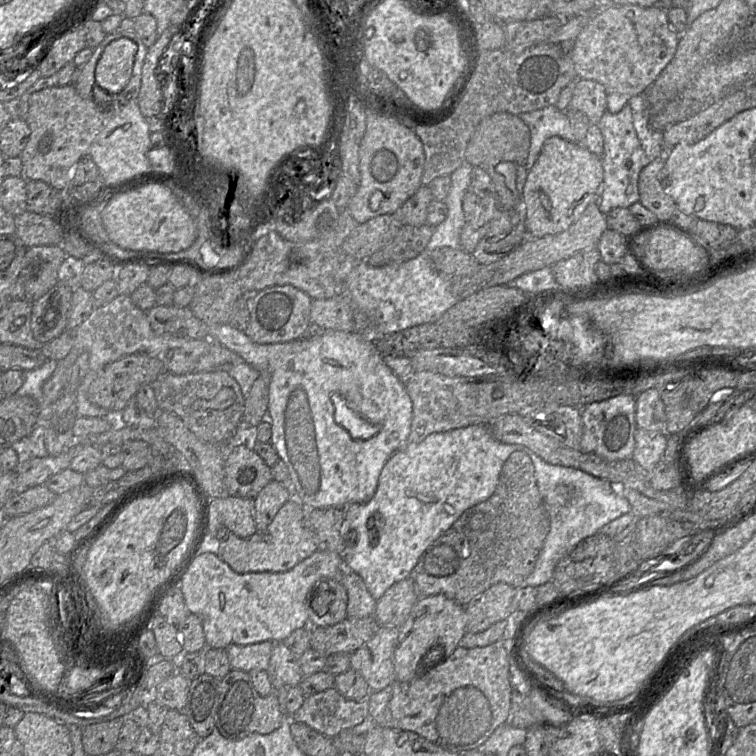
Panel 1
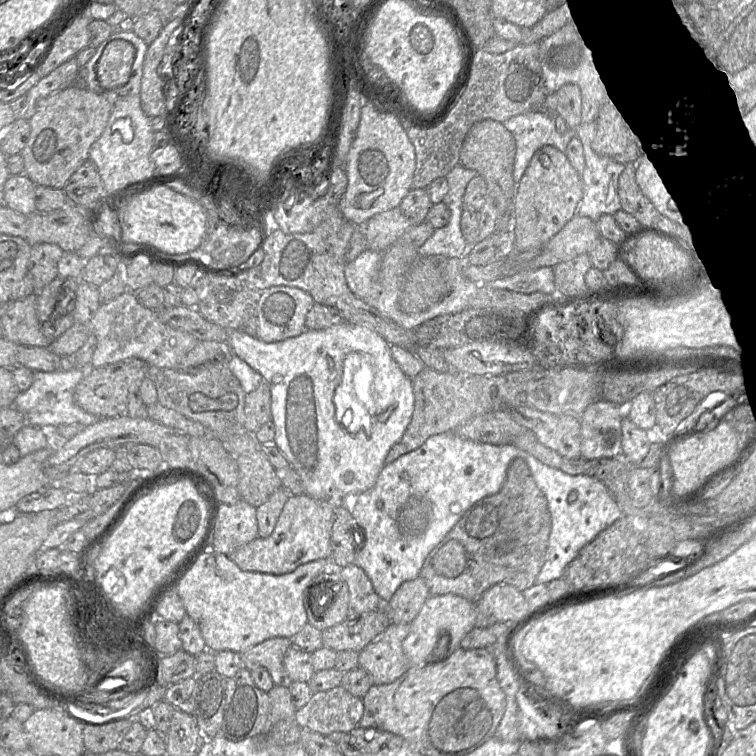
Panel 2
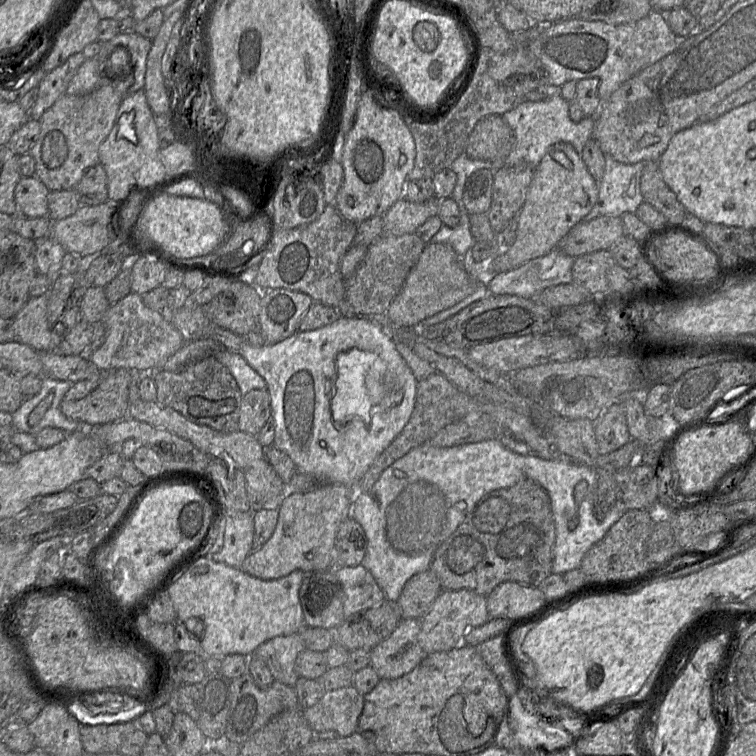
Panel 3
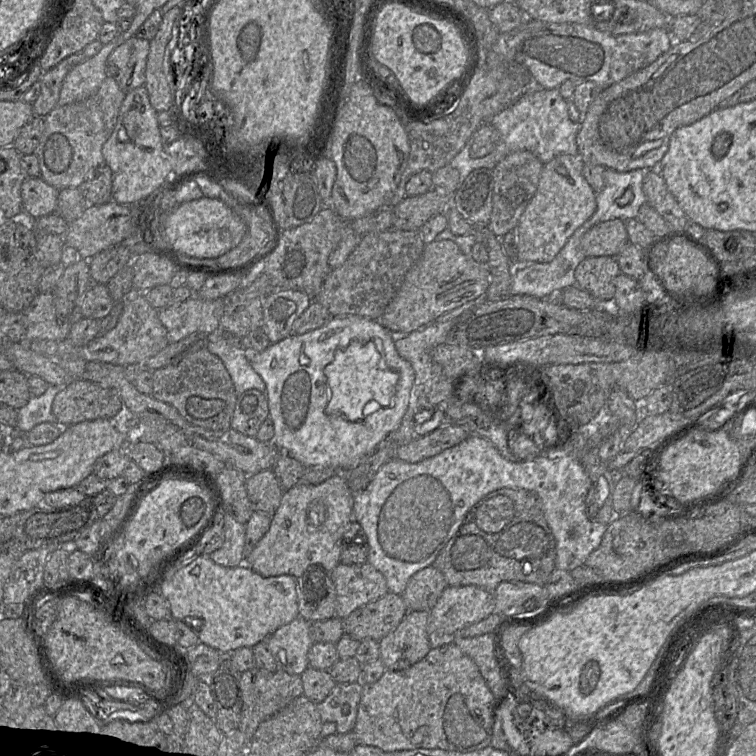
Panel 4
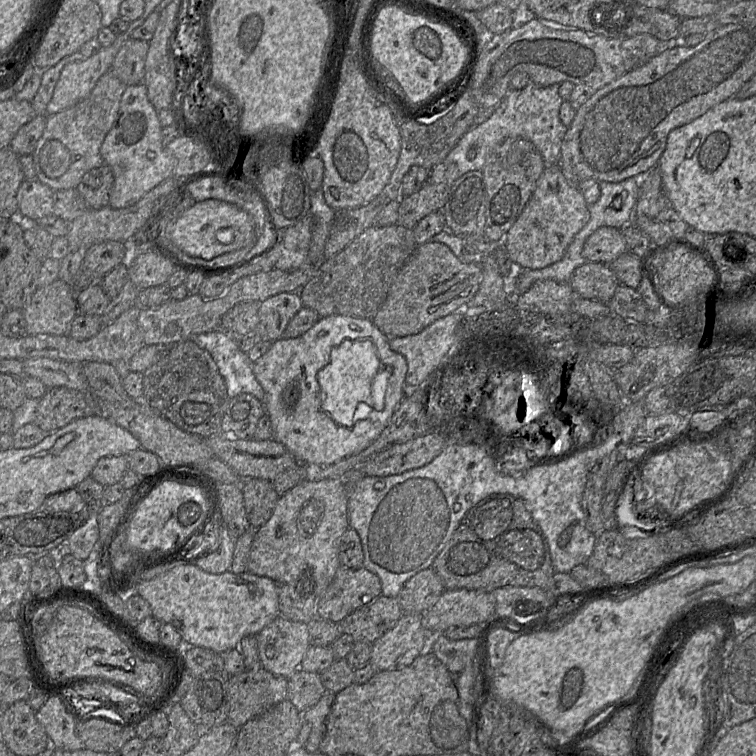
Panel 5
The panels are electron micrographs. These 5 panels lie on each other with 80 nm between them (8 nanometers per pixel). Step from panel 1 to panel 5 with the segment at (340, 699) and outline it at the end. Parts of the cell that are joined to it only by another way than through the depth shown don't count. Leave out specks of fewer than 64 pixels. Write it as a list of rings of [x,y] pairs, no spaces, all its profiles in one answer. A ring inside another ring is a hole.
[[[326,692],[319,702],[303,713],[303,720],[310,724],[310,734],[304,749],[309,753],[318,752],[326,732],[326,722],[335,700],[335,694]]]

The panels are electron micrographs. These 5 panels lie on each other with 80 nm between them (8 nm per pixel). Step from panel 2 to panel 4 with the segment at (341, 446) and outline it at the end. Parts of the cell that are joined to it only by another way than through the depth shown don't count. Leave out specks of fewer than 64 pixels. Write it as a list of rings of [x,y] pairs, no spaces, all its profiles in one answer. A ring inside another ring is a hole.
[[[355,315],[335,316],[331,317],[320,328],[300,335],[289,335],[276,343],[270,344],[262,352],[249,353],[252,368],[266,385],[269,417],[272,419],[274,426],[273,444],[281,452],[285,452],[299,461],[305,468],[352,469],[373,453],[378,445],[400,426],[408,407],[411,389],[414,385],[414,371],[409,362],[397,353],[394,346],[395,338],[379,320],[371,320]]]

